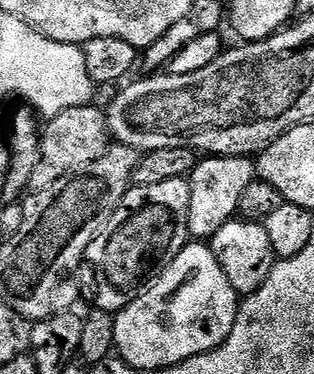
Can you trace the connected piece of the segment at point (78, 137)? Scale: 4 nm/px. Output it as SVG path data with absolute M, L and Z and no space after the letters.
M95 103L74 106L70 110L62 110L62 114L51 117L43 125L40 137L40 157L38 166L34 166L32 192L46 190L58 178L70 176L74 172L81 172L90 162L98 162L102 154L106 154L110 147L108 134L108 117L103 107L96 108Z

